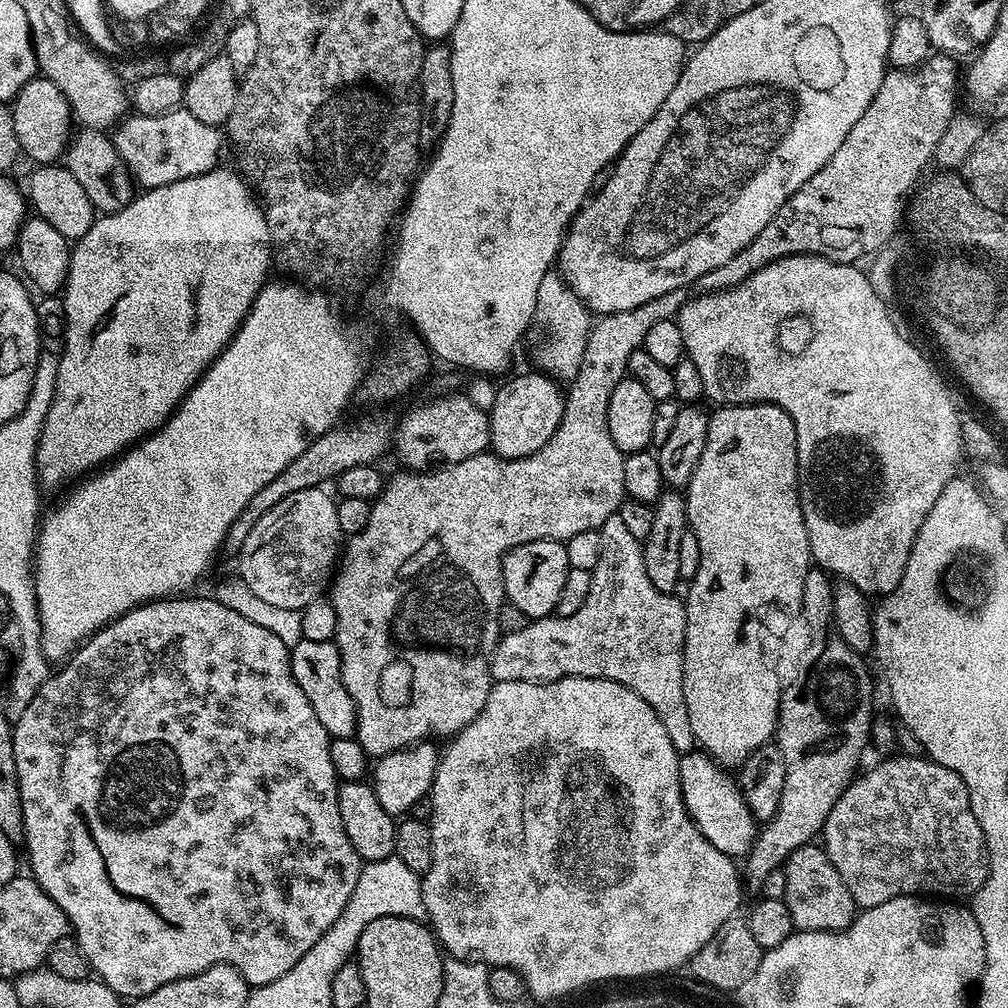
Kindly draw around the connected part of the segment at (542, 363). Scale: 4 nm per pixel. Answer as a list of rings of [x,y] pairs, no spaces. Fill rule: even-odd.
[[[550,271],[538,286],[538,300],[535,302],[534,324],[546,330],[544,341],[536,352],[535,364],[545,375],[560,382],[570,382],[576,376],[585,353],[586,338],[592,325],[591,313],[557,271]]]

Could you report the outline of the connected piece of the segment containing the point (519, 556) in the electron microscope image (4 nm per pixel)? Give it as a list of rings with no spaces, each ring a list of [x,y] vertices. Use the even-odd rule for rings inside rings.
[[[535,540],[526,542],[504,555],[502,578],[507,603],[518,606],[529,618],[543,618],[555,613],[558,594],[566,583],[568,559],[564,544],[558,540]]]

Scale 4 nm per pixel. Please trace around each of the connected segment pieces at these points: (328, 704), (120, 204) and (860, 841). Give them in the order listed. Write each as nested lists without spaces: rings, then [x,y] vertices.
[[[300,640],[290,649],[290,670],[294,674],[294,682],[306,694],[310,706],[314,709],[314,715],[318,722],[332,738],[355,737],[356,734],[356,704],[350,698],[346,686],[340,677],[340,655],[335,643],[331,640],[326,642],[310,642]]]
[[[81,127],[69,140],[62,160],[70,174],[74,174],[75,180],[82,185],[82,190],[86,190],[86,198],[90,198],[97,213],[107,214],[122,210],[137,195],[138,188],[134,178],[126,165],[121,164],[116,143],[107,131]]]
[[[903,754],[887,757],[853,780],[864,788],[848,785],[824,823],[822,847],[834,870],[846,882],[857,909],[873,908],[890,898],[931,894],[936,898],[970,898],[986,882],[988,854],[982,826],[974,818],[962,778],[929,758]]]

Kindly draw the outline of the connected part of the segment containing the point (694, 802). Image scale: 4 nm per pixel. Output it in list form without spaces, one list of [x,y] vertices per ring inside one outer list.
[[[703,750],[685,752],[680,757],[680,785],[688,816],[710,846],[727,856],[743,858],[756,840],[758,821],[750,814],[739,783],[728,776],[731,775]]]

